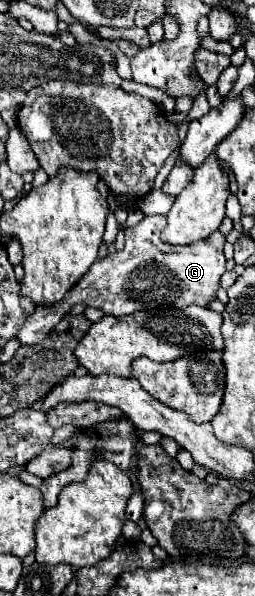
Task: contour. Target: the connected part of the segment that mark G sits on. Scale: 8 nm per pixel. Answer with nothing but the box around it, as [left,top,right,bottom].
[18,216,226,344]

